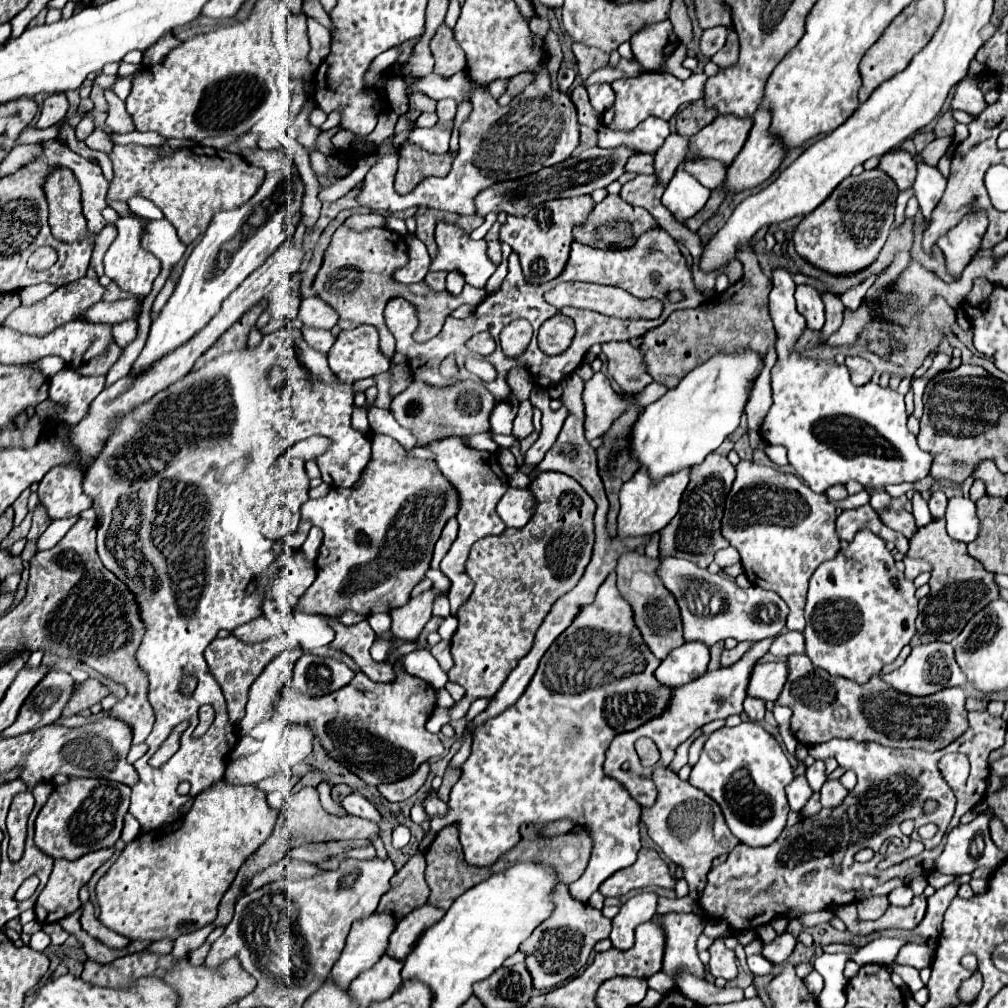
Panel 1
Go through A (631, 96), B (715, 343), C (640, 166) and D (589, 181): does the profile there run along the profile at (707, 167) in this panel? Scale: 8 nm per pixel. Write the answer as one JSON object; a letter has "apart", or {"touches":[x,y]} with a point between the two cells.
{"A":"apart","B":"apart","C":"apart","D":"apart"}

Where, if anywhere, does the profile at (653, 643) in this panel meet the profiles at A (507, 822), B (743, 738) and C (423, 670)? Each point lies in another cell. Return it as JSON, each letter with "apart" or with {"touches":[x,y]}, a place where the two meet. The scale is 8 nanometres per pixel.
{"A":{"touches":[633,617]},"B":"apart","C":"apart"}

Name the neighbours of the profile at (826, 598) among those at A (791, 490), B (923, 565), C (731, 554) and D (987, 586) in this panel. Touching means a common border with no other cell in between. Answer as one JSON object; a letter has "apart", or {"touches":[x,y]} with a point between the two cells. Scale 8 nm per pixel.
{"A":{"touches":[808,587]},"B":{"touches":[907,577]},"C":"apart","D":{"touches":[917,617]}}

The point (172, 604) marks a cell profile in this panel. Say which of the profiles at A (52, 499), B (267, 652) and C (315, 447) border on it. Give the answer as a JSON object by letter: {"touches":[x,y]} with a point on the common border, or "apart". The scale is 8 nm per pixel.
{"A":{"touches":[83,490]},"B":{"touches":[218,681]},"C":{"touches":[304,439]}}

